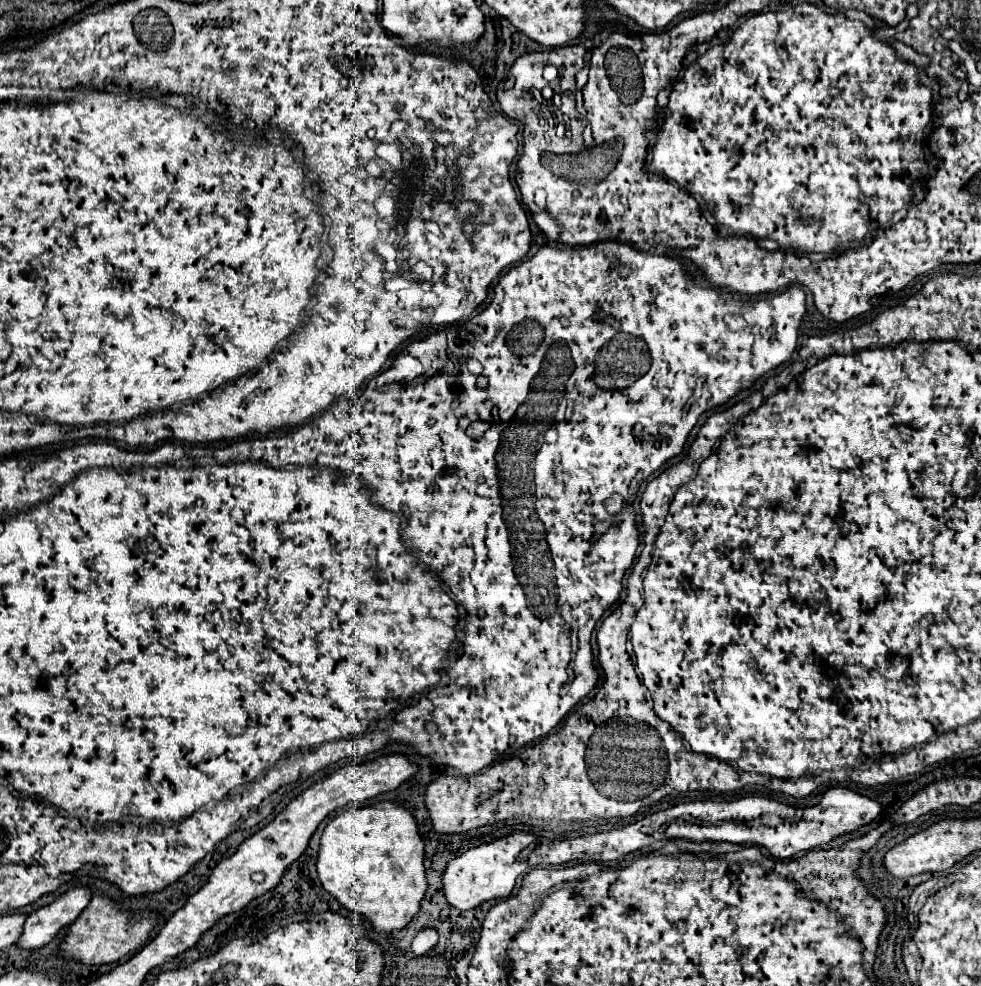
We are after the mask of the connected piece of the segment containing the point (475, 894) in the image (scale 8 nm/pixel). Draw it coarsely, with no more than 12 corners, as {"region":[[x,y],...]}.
{"region":[[511,836],[469,848],[447,864],[443,892],[457,910],[507,898],[529,870]]}

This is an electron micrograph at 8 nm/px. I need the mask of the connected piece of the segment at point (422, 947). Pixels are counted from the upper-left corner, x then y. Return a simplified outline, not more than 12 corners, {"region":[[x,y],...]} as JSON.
{"region":[[427,926],[413,938],[415,956],[427,956],[439,942],[437,930]]}

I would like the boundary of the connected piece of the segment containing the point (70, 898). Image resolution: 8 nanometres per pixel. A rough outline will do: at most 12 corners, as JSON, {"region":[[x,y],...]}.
{"region":[[67,890],[31,912],[17,946],[37,950],[81,914],[91,890]]}

